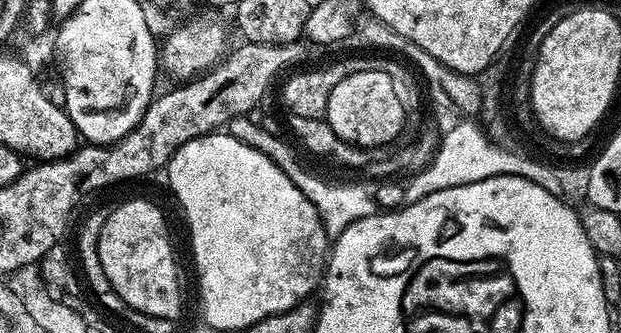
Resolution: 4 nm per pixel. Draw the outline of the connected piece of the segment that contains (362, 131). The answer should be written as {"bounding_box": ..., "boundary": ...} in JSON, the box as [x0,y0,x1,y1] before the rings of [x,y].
{"bounding_box":[323,72,406,149],"boundary":[[[359,72],[344,77],[331,89],[323,118],[343,141],[366,149],[388,148],[392,139],[406,130],[401,123],[401,109],[390,87],[390,78],[385,72]]]}

